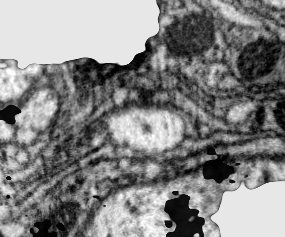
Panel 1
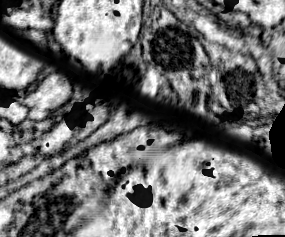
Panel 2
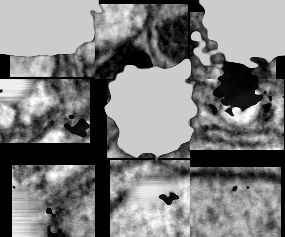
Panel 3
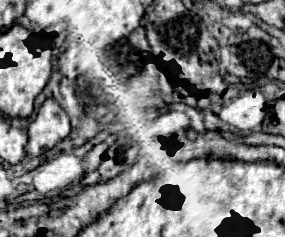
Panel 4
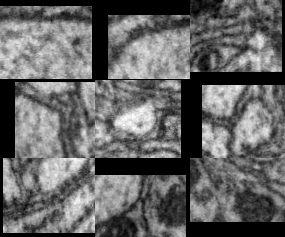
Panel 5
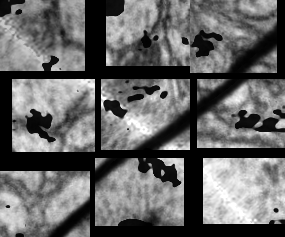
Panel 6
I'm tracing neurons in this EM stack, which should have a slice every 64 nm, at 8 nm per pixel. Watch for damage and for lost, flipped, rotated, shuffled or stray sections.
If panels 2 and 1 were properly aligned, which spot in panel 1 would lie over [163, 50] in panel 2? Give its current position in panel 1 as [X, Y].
[179, 37]

